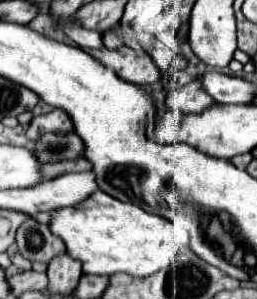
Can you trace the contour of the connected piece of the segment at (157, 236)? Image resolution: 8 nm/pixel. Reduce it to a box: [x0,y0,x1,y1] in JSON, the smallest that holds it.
[48,190,188,278]

